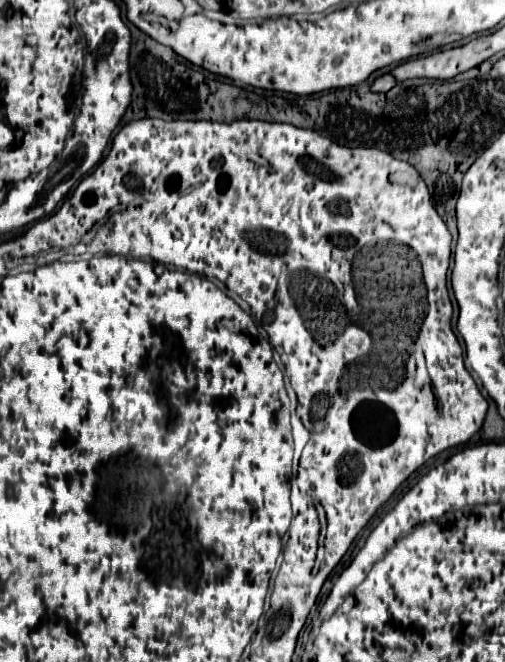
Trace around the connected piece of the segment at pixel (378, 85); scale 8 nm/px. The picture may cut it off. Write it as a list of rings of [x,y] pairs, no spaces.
[[[383,75],[383,77],[379,77],[375,83],[373,83],[373,91],[377,91],[377,93],[387,93],[391,87],[395,85],[395,77],[393,75]]]

